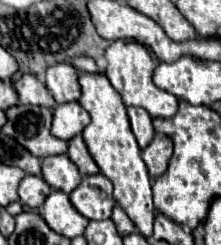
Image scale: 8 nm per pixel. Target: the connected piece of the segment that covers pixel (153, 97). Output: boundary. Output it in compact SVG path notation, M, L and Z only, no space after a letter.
M116 40L106 48L106 58L108 58L108 70L106 76L110 80L110 84L118 90L118 94L122 96L122 102L126 106L140 106L144 108L152 118L172 118L178 110L178 100L176 96L156 88L156 84L152 82L152 72L154 68L160 64L158 58L154 58L154 54L144 48L138 42L122 42Z

